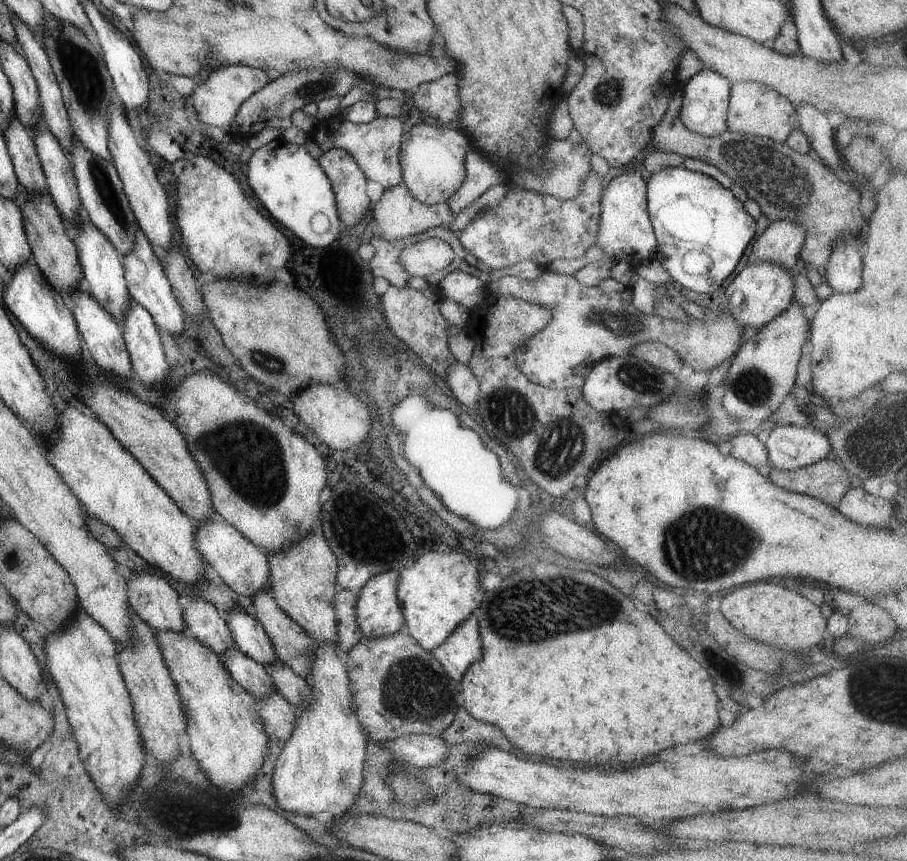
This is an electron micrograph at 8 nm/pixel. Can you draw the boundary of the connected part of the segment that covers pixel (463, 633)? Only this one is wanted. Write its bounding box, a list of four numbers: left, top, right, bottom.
[430,613,481,682]

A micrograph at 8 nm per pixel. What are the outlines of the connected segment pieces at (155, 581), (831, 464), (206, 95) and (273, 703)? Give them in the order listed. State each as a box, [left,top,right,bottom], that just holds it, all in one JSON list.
[[126,572,186,632],[768,456,850,509],[188,64,268,128],[258,692,299,742]]

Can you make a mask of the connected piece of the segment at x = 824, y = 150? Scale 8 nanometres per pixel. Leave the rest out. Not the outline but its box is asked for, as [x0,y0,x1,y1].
[796,105,842,169]

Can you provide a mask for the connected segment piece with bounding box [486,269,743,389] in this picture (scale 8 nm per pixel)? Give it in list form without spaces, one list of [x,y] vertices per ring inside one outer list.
[[[544,269],[538,280],[526,281],[506,275],[486,283],[486,288],[491,294],[527,300],[552,312],[550,321],[524,342],[523,349],[514,352],[515,364],[527,380],[550,389],[581,387],[584,376],[576,373],[578,365],[591,366],[605,357],[623,356],[632,346],[645,341],[660,342],[672,348],[684,360],[685,366],[694,371],[709,372],[737,352],[743,330],[726,309],[723,314],[719,312],[711,320],[705,320],[704,324],[692,318],[688,324],[681,324],[657,314],[640,313],[625,300],[628,287],[610,277],[598,285],[583,287],[573,275],[557,275]]]

